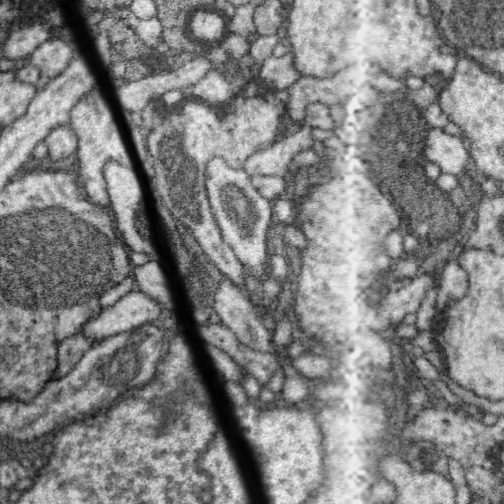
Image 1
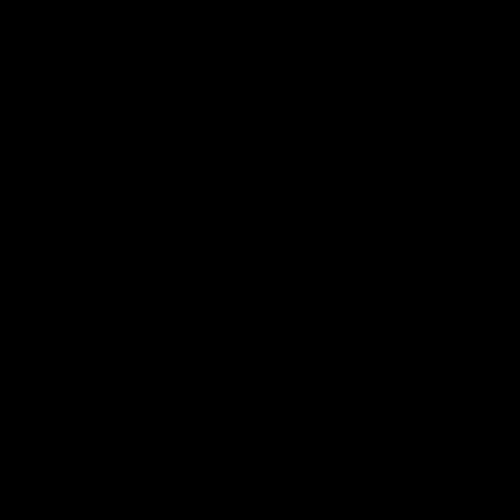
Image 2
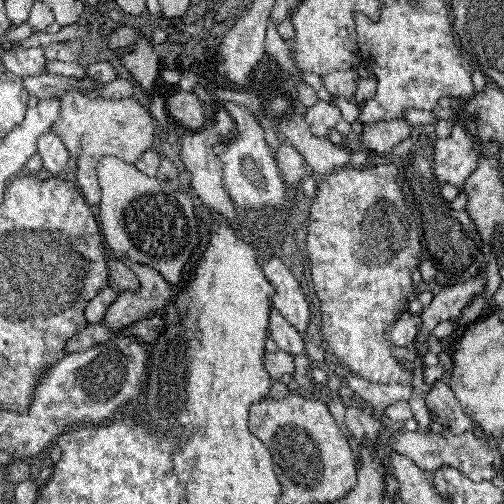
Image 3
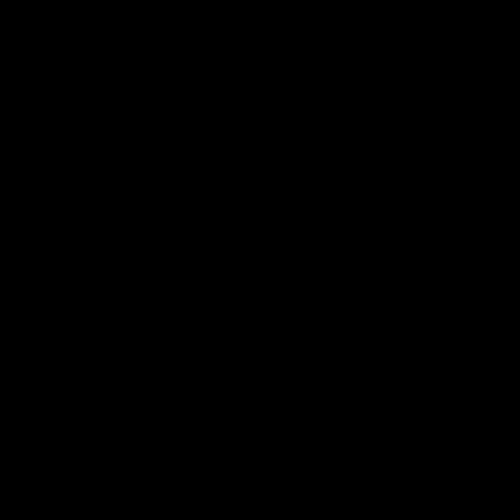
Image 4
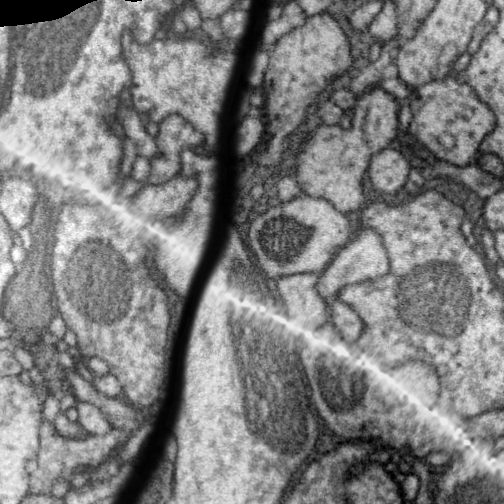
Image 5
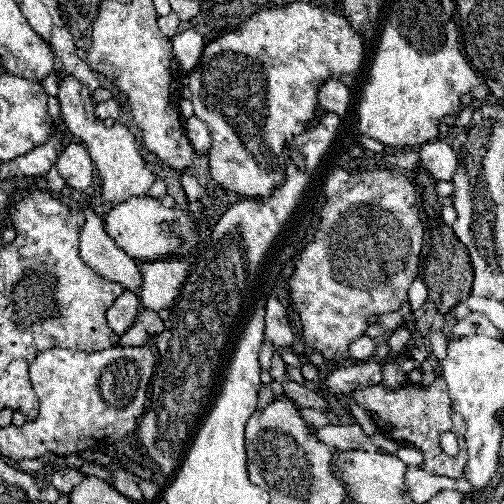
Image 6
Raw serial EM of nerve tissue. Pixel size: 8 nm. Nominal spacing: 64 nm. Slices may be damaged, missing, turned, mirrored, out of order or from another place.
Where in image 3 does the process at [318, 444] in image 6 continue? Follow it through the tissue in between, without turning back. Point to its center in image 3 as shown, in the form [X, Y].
[311, 457]

